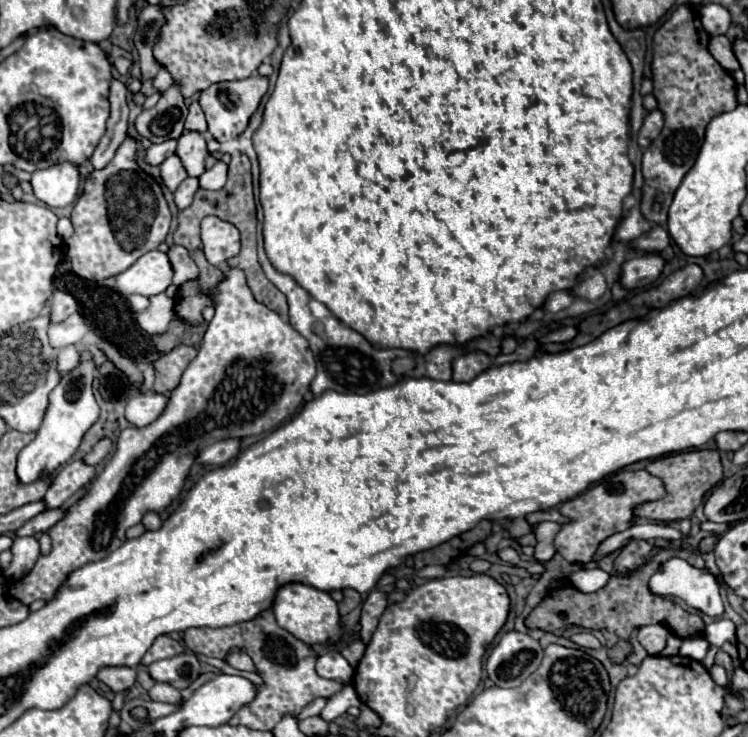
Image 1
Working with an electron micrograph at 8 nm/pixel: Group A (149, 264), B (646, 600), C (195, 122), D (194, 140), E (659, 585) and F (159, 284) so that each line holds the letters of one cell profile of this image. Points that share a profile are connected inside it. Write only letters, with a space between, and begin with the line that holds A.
A F
B
C
D
E

